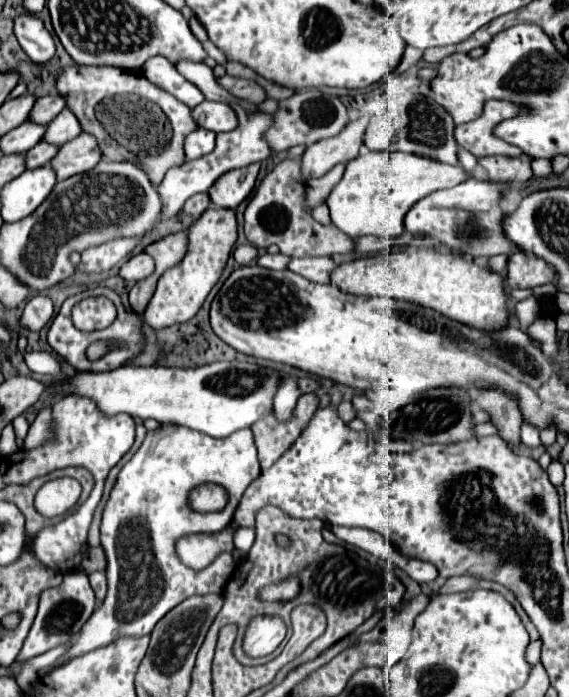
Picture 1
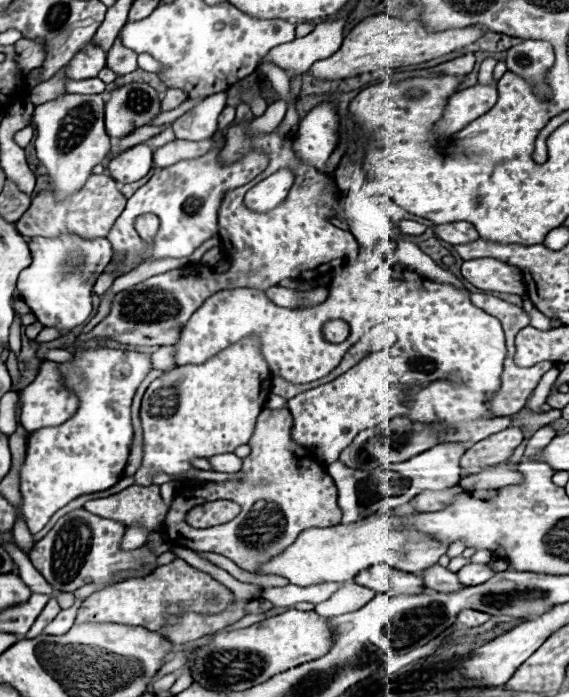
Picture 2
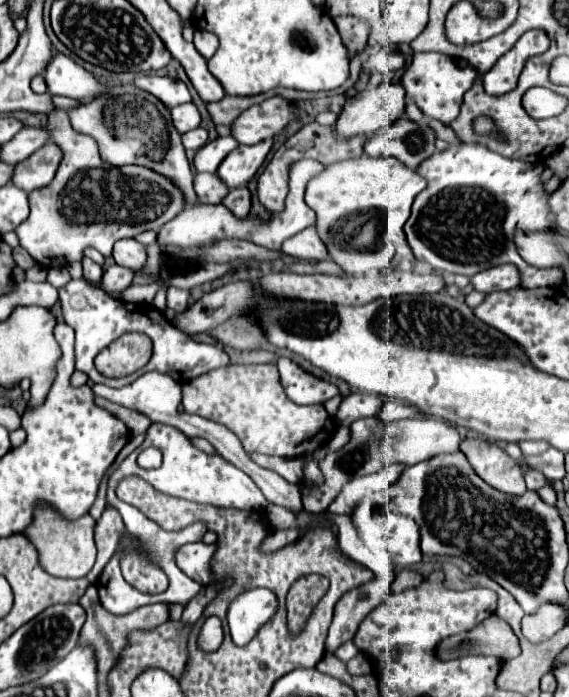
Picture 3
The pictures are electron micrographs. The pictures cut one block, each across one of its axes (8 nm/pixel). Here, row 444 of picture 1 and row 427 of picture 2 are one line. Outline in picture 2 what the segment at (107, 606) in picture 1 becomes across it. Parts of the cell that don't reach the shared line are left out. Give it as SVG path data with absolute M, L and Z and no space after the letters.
M254 338L232 344L204 364L176 366L156 378L148 386L140 408L144 456L134 474L136 484L148 486L152 470L182 476L194 468L194 458L212 458L248 444L270 388L272 376Z

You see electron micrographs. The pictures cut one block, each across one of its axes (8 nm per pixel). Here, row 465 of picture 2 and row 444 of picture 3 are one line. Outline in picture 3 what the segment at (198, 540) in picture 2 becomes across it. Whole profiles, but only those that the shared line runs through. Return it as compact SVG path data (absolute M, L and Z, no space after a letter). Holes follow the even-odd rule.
M252 364L216 368L182 386L182 406L188 414L198 414L230 428L242 442L248 454L268 454L298 458L314 452L334 434L334 418L328 416L322 404L298 406L282 392L280 376L274 364ZM220 382L220 394L218 394Z

